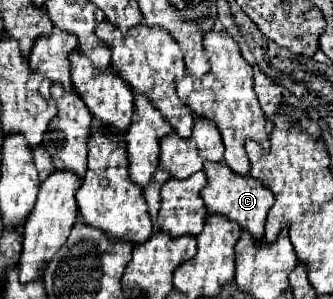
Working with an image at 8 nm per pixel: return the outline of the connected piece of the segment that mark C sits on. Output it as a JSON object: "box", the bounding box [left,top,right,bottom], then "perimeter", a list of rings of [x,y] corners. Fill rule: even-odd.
{"box":[202,164,274,240],"perimeter":[[[204,164],[204,172],[208,176],[208,186],[202,188],[202,198],[206,202],[208,214],[222,214],[230,220],[238,222],[242,228],[246,228],[254,238],[260,240],[264,236],[264,222],[266,214],[274,204],[274,194],[256,178],[252,176],[238,176],[236,172],[228,170],[228,164]]]}

